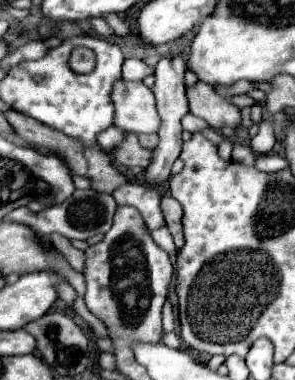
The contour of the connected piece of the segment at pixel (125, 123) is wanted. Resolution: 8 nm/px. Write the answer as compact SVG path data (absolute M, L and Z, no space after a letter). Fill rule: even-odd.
M118 78L112 88L114 126L126 132L158 132L160 116L154 94L142 82L128 82Z

